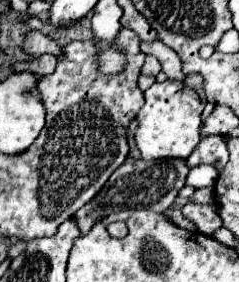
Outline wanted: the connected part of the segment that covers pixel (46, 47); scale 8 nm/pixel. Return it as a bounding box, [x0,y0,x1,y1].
[23,30,61,56]

